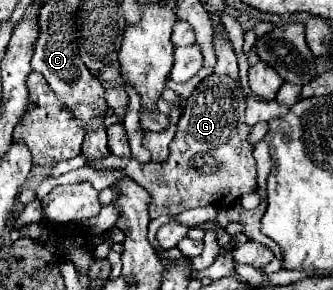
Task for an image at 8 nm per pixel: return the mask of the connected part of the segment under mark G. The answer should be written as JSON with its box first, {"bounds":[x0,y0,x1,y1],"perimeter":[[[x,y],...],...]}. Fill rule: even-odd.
{"bounds":[91,76,257,218],"perimeter":[[[227,76],[205,78],[187,98],[183,114],[177,122],[177,132],[171,154],[165,162],[139,164],[137,160],[125,160],[107,154],[101,160],[93,160],[91,168],[125,168],[131,180],[143,186],[151,194],[149,216],[159,218],[161,214],[177,214],[187,208],[215,206],[229,208],[243,194],[257,190],[257,170],[253,158],[253,146],[247,142],[249,126],[245,124],[245,100],[241,88]]]}

